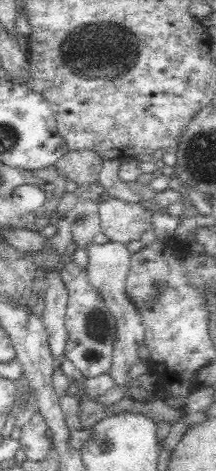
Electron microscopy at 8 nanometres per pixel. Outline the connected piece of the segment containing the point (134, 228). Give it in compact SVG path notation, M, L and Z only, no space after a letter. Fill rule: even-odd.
M109 197L99 205L100 231L110 242L127 245L151 229L152 215L147 206Z

